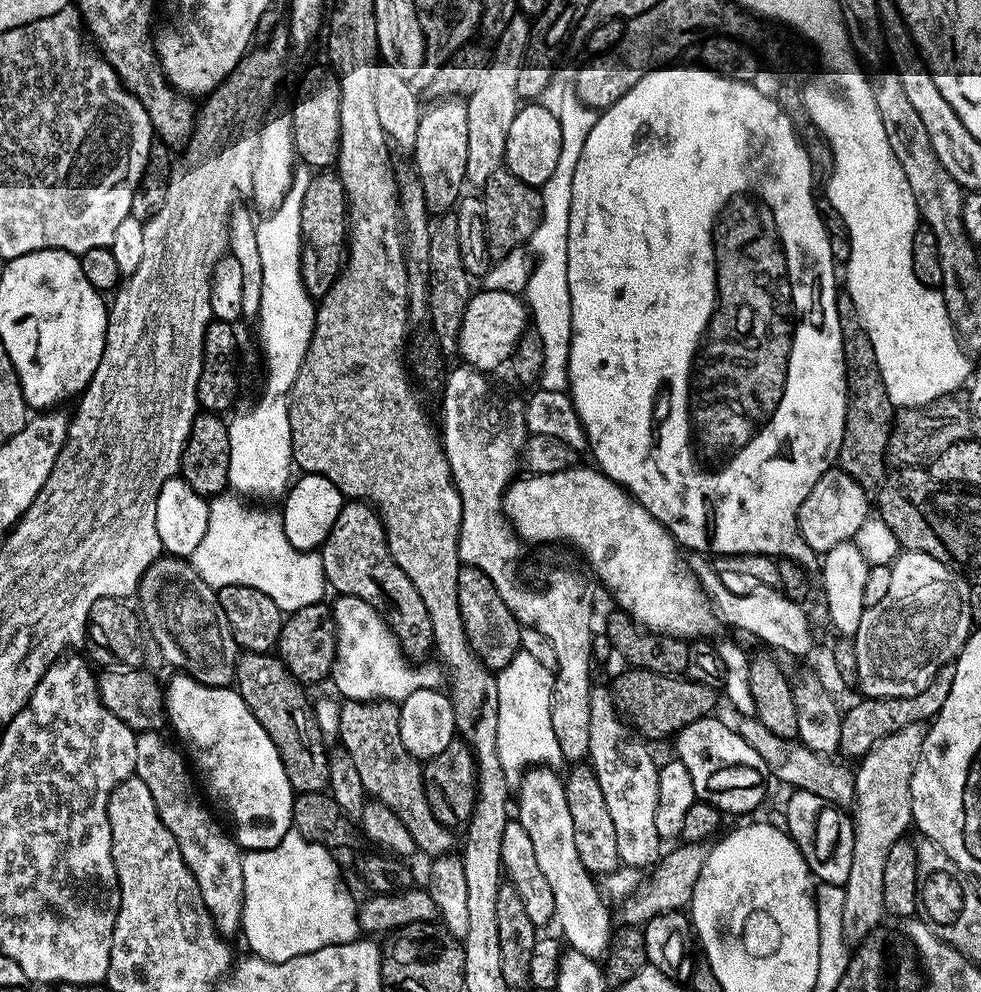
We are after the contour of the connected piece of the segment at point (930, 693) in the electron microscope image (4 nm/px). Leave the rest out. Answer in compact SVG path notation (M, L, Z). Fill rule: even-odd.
M954 662L941 666L938 673L924 691L914 696L893 696L893 697L865 697L841 715L840 725L842 726L840 752L843 755L862 758L875 746L878 741L888 737L892 733L904 728L904 726L927 723L935 719L942 706L945 705L946 697L954 684L955 671L957 666Z

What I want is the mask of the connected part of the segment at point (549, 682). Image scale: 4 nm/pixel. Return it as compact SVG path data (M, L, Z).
M521 649L518 654L514 654L514 658L510 658L510 666L495 673L495 677L498 686L498 762L502 762L504 777L509 782L516 782L533 766L556 766L556 763L561 763L558 738L554 738L554 726L550 722L554 673Z

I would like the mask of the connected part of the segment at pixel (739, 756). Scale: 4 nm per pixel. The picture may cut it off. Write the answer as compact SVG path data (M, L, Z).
M715 715L690 722L674 737L676 743L675 759L690 770L690 782L694 786L697 801L714 806L722 814L733 812L740 816L743 812L752 812L764 800L764 776L766 769L762 757L754 751L754 746Z

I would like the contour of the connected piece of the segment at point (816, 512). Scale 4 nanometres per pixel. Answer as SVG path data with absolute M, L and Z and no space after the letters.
M838 466L829 468L818 482L806 494L802 506L796 515L796 525L806 542L817 554L828 552L834 546L849 543L858 534L858 530L870 519L870 496L865 488L850 474L846 474Z

